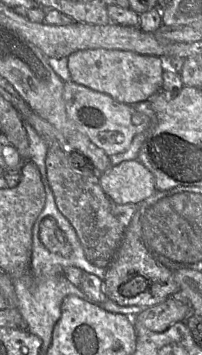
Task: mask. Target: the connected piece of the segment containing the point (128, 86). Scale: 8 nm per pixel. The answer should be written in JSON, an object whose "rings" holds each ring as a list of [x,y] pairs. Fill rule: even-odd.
{"rings":[[[86,49],[68,56],[71,81],[105,93],[116,101],[132,105],[149,100],[162,89],[164,57],[114,49]]]}

